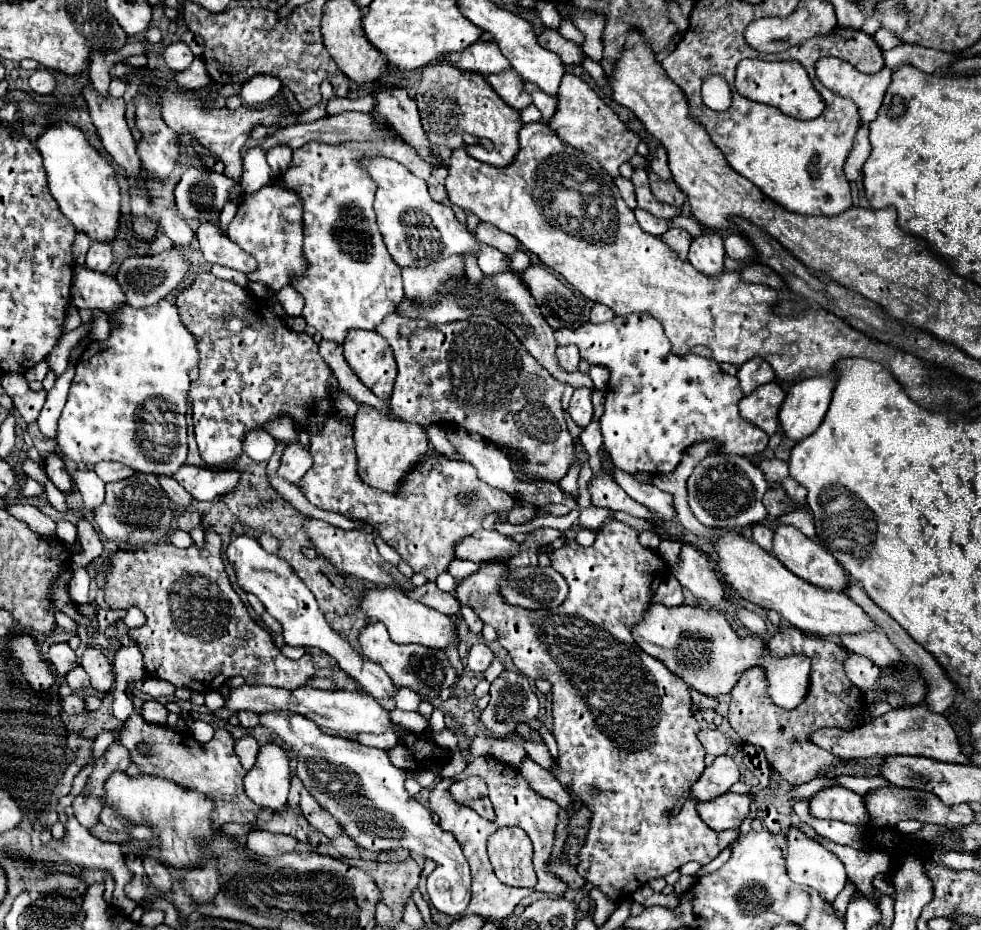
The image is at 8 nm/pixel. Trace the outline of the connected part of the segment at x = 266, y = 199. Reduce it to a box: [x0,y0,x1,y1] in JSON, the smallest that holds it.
[228,180,308,292]

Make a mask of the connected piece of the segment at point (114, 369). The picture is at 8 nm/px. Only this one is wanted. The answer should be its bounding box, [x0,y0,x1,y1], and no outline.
[58,298,200,474]

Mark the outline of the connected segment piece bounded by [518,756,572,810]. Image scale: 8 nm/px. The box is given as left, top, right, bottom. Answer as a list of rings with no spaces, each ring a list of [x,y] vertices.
[[[530,756],[522,758],[522,762],[518,764],[518,770],[538,796],[554,800],[556,804],[560,804],[562,810],[570,808],[572,796],[568,794],[568,790],[564,790],[564,786],[548,770],[544,770],[540,764],[536,764]]]

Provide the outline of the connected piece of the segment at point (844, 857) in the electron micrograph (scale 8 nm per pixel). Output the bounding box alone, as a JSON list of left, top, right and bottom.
[818,838,894,908]

